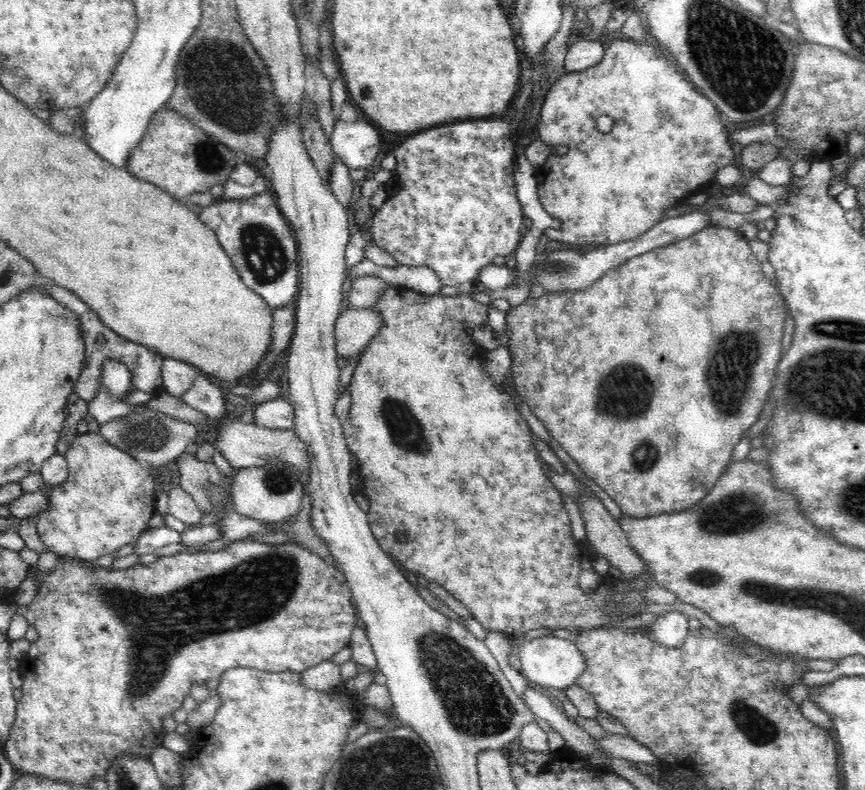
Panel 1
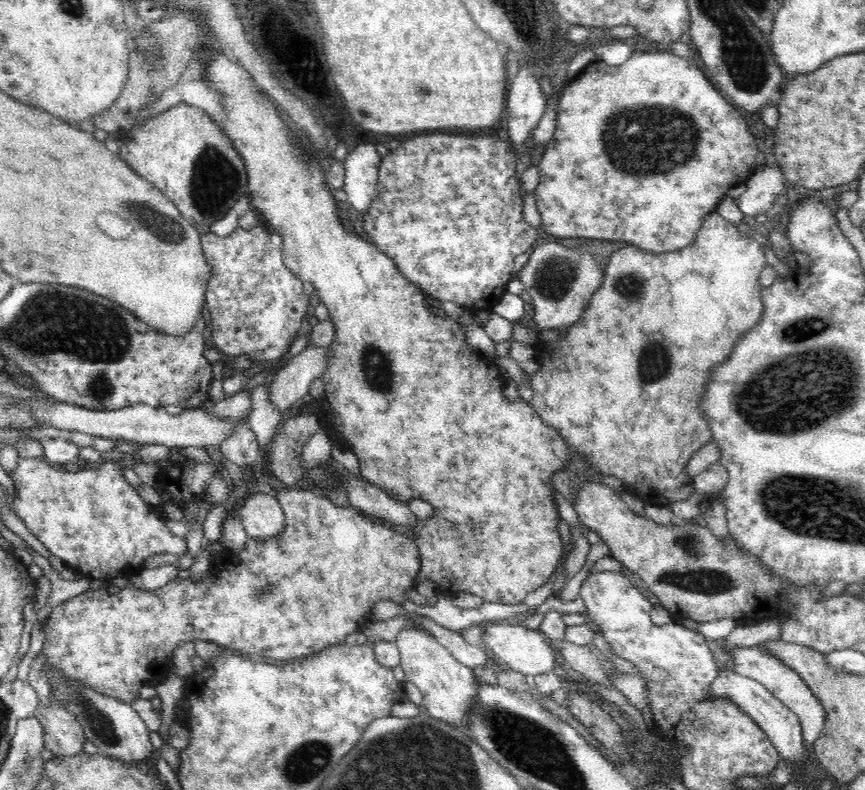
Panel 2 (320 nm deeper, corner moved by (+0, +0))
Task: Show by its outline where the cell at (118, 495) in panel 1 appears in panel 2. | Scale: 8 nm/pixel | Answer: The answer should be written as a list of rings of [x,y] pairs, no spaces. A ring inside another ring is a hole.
[[[20,457],[16,469],[9,474],[15,495],[6,492],[8,506],[54,558],[59,558],[76,573],[90,579],[108,581],[118,576],[130,577],[142,571],[152,556],[163,552],[182,558],[187,551],[185,537],[168,530],[167,518],[158,511],[158,507],[142,501],[132,485],[124,479],[120,468],[123,467],[116,462],[104,460],[101,467],[71,472],[50,464],[44,458]]]

